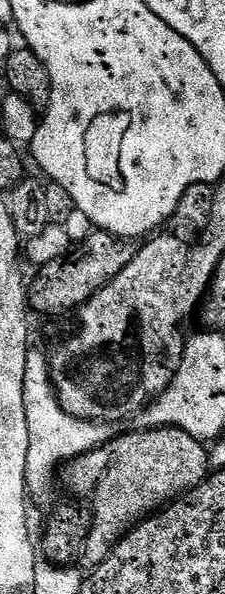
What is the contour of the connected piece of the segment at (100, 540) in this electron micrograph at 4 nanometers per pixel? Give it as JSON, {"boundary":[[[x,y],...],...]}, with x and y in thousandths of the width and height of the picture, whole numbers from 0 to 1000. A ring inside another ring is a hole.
{"boundary":[[[640,721],[636,729],[547,729],[533,732],[498,734],[493,741],[471,742],[462,749],[440,749],[413,759],[396,759],[378,766],[338,769],[324,776],[302,776],[276,785],[271,790],[271,810],[298,815],[298,823],[320,838],[364,840],[396,852],[400,862],[413,865],[413,875],[404,879],[404,892],[387,897],[387,911],[369,916],[369,928],[360,933],[360,944],[387,949],[387,955],[418,955],[467,948],[467,941],[484,933],[511,926],[511,916],[520,916],[533,907],[578,897],[587,889],[618,882],[622,877],[640,875],[658,867],[684,865],[693,860],[720,859],[729,852],[747,847],[827,833],[844,823],[867,823],[898,810],[920,808],[929,801],[929,756],[907,744],[880,742],[858,732],[840,732],[822,726],[800,722],[658,722]]]}

